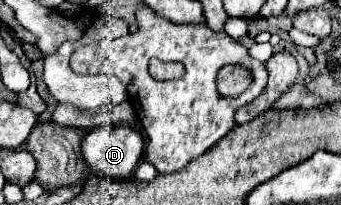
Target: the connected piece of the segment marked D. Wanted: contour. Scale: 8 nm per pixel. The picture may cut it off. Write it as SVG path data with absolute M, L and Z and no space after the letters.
M110 125L110 127L92 129L82 143L82 151L84 151L84 159L88 163L88 169L92 173L102 173L111 179L128 179L134 173L138 161L142 159L144 141L136 129L130 129L126 125L124 127Z

